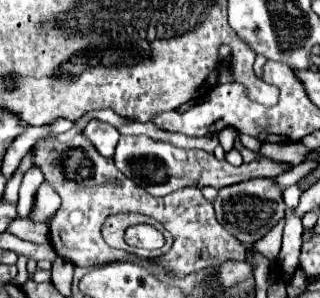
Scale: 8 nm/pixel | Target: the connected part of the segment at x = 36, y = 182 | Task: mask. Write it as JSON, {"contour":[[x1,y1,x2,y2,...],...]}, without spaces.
{"contour":[[32,167,30,171,24,173,24,179,22,179,22,185,20,185,20,199,18,199,18,215,20,217,28,217,30,209,32,209,34,193,40,187,42,181,44,181,44,175,38,167]]}

